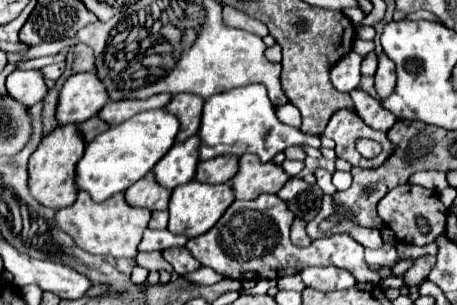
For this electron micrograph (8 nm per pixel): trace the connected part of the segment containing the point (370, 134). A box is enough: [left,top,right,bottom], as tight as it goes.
[323,109,395,167]

